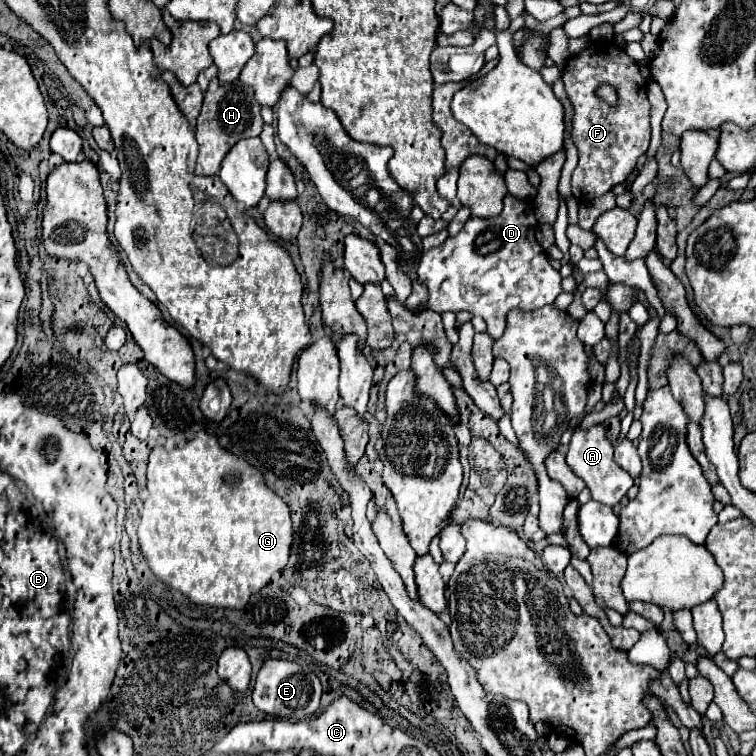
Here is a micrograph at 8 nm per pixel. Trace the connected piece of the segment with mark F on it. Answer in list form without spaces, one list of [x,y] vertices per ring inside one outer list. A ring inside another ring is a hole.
[[[592,41],[586,49],[582,49],[578,55],[574,55],[562,73],[568,99],[574,105],[574,119],[572,119],[572,139],[578,147],[578,167],[572,175],[572,195],[578,203],[592,201],[604,193],[608,193],[614,185],[622,183],[632,171],[642,153],[646,153],[650,145],[650,103],[646,99],[646,79],[640,75],[640,69],[632,57],[626,55],[626,51],[620,45],[606,43],[606,41]],[[600,85],[612,85],[616,89],[618,101],[616,105],[608,105],[600,97],[596,97],[596,89]]]

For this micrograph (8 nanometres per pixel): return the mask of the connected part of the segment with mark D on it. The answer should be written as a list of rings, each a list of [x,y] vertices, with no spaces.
[[[506,195],[504,209],[496,217],[470,217],[462,231],[454,237],[448,237],[442,245],[432,247],[422,255],[418,277],[422,283],[426,283],[430,297],[426,303],[426,309],[430,307],[436,313],[446,311],[468,311],[472,315],[482,317],[488,323],[488,335],[492,339],[498,339],[504,333],[506,327],[506,313],[514,307],[518,309],[538,309],[542,305],[554,303],[554,299],[562,293],[560,287],[560,273],[550,265],[546,251],[536,241],[536,229],[538,221],[534,217],[534,207],[530,201],[518,199],[514,195]]]

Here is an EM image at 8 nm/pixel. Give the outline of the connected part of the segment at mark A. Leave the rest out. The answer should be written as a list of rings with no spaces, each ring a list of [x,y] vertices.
[[[602,423],[592,425],[590,429],[574,429],[570,449],[566,453],[566,463],[578,477],[584,479],[586,487],[592,491],[592,499],[598,503],[606,503],[610,507],[620,503],[626,491],[634,485],[634,479],[626,471],[622,471],[620,465],[614,461],[614,445],[606,439],[606,429]]]

